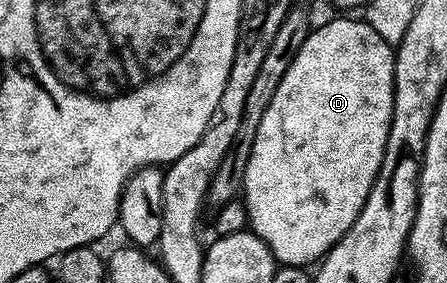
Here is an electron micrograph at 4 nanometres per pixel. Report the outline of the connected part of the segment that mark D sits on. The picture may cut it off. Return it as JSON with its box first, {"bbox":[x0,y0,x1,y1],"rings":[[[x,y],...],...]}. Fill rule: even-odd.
{"bbox":[243,20,395,266],"rings":[[[329,20],[312,29],[308,38],[299,46],[299,54],[295,54],[295,62],[291,62],[287,74],[283,74],[283,82],[279,82],[279,90],[275,90],[275,98],[271,98],[271,106],[267,106],[267,114],[263,114],[263,122],[259,122],[259,130],[255,134],[255,146],[251,146],[251,158],[247,158],[245,171],[245,187],[243,199],[245,209],[249,211],[248,227],[271,250],[274,260],[281,266],[316,265],[333,249],[351,230],[355,218],[363,210],[363,202],[367,202],[367,194],[371,194],[371,186],[379,174],[379,166],[383,162],[383,154],[387,150],[387,134],[393,121],[393,75],[395,74],[394,45],[389,44],[366,23],[358,20]]]}

